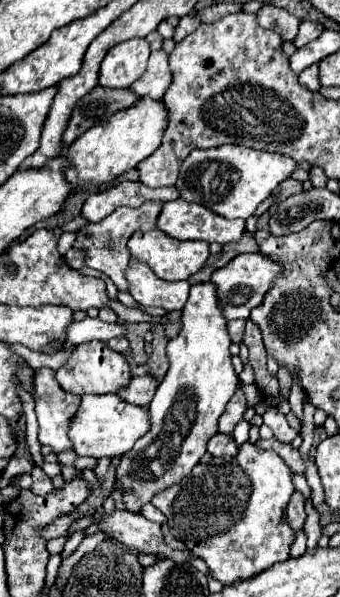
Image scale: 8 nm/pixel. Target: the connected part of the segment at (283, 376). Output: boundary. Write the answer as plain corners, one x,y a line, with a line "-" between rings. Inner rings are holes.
280,367
280,371
276,373
276,379
280,383
280,399
288,399
290,389
292,389
292,375
286,367

